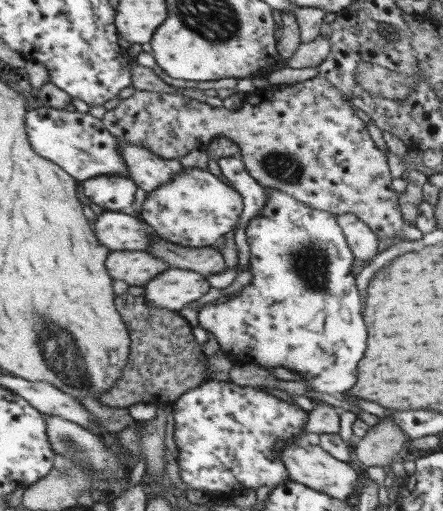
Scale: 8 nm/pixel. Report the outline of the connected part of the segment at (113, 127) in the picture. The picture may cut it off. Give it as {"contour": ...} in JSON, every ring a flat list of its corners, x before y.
{"contour":[[318,75,296,84,274,87,256,89,255,93,243,97,243,105,236,111,223,106,214,108,205,102,178,94,137,91,130,98,122,99,101,121,116,140,124,139,142,145,152,154,166,160,180,160,194,150,205,149,218,135,227,136,238,145,239,157,250,176,264,188,274,187,286,191,316,210,327,210,335,215,354,213,380,240,391,237,420,240,423,232,415,224,409,225,402,216,399,196,392,188,393,178,387,156,377,148,367,130,367,124,356,115,344,95]]}

